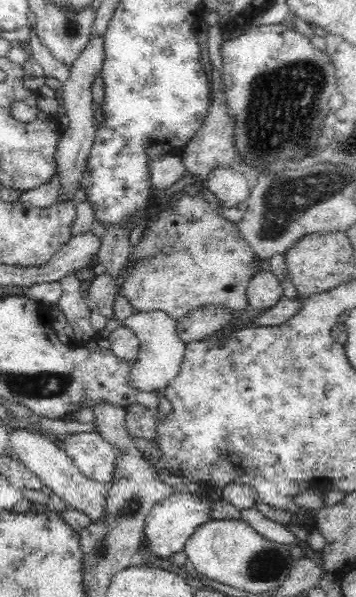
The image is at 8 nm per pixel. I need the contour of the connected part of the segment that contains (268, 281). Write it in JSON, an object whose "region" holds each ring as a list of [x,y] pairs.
{"region":[[[267,268],[254,274],[246,290],[246,299],[252,308],[260,312],[269,310],[283,298],[282,286],[277,277]]]}

